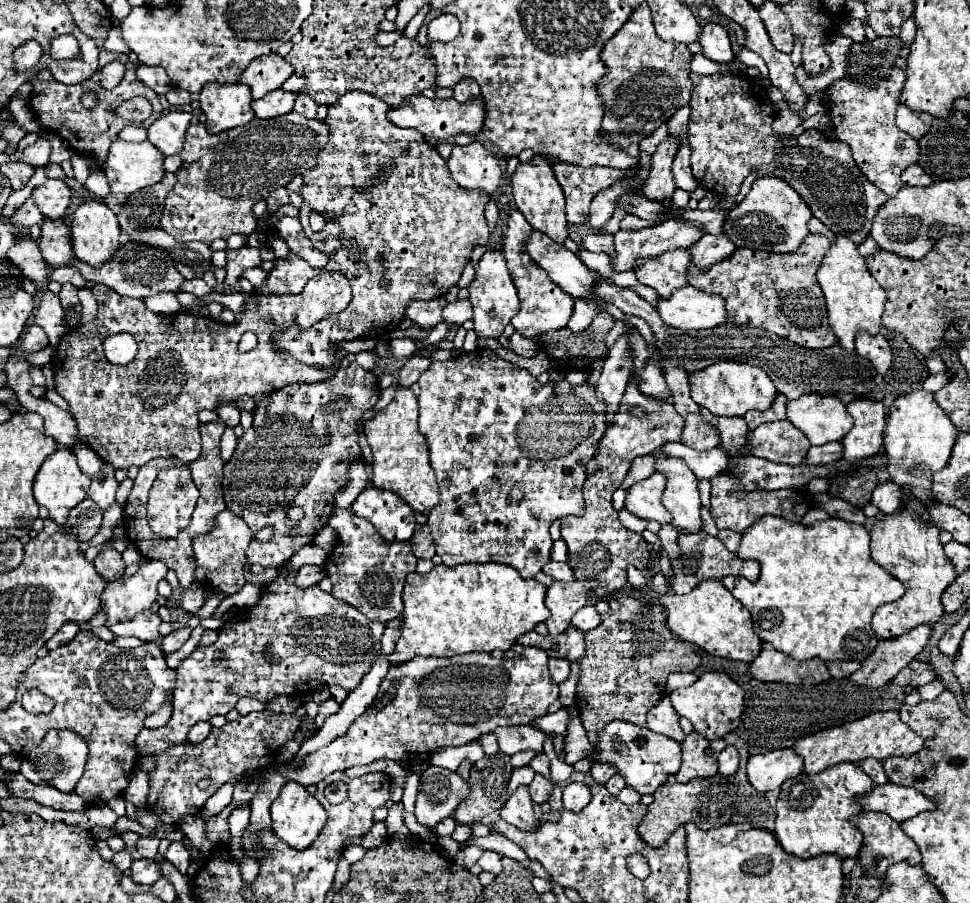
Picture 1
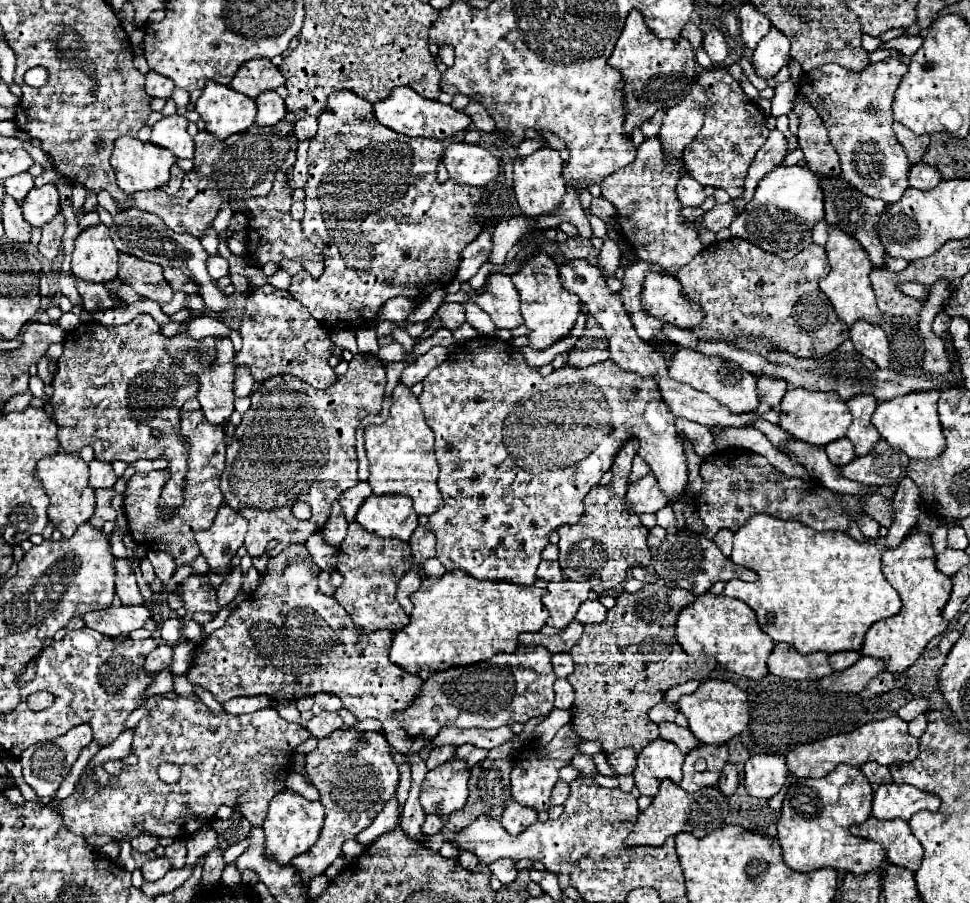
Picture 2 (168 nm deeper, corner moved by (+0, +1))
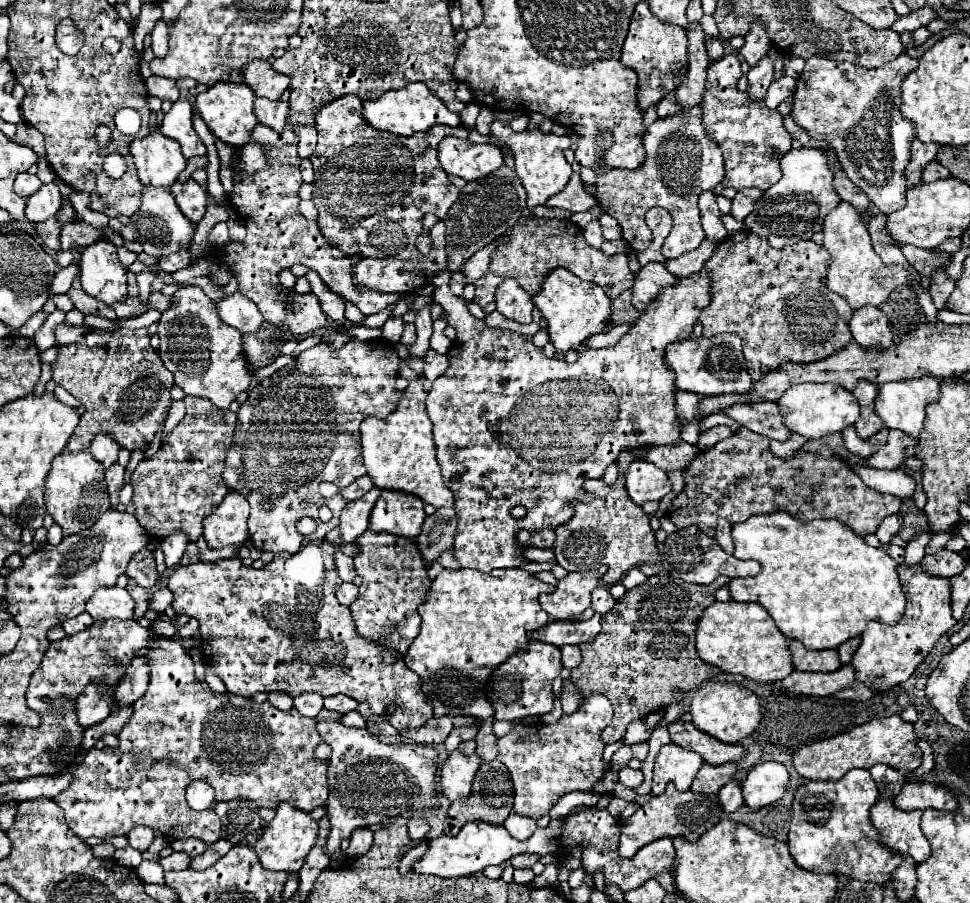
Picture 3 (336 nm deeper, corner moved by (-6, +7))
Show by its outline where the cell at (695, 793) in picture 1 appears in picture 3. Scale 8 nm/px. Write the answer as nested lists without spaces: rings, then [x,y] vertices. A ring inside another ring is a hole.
[[[667,784],[665,792],[653,796],[647,804],[643,804],[631,818],[621,822],[621,840],[619,840],[619,854],[625,858],[633,858],[637,850],[653,840],[659,838],[675,838],[685,836],[689,842],[699,840],[709,826],[715,826],[723,818],[723,808],[719,804],[717,794],[697,794],[697,792],[681,792],[673,784]]]

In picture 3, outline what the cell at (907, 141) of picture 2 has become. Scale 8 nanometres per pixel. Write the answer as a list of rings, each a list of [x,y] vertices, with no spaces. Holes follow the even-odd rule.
[[[913,140],[911,142],[911,160],[907,164],[907,186],[917,186],[921,182],[921,170],[925,168],[927,162],[935,160],[937,154],[937,144],[933,142],[921,142]]]

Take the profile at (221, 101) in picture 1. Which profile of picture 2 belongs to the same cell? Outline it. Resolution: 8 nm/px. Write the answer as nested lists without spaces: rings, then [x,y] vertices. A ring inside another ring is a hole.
[[[217,82],[205,84],[195,110],[205,122],[205,130],[217,140],[225,140],[237,132],[247,132],[255,124],[257,112],[253,98],[247,98],[229,86],[219,86]]]

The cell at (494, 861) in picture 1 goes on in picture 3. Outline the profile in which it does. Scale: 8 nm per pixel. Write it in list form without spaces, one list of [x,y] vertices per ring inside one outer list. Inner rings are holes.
[[[519,854],[519,856],[513,856],[509,862],[513,868],[531,868],[537,860],[539,860],[537,854]]]

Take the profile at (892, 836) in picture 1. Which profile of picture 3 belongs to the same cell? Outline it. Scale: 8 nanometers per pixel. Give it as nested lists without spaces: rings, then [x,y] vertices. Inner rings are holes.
[[[879,800],[871,808],[871,824],[877,828],[883,846],[907,854],[919,864],[931,854],[931,846],[921,830],[921,814],[921,810],[903,812],[891,800]]]

